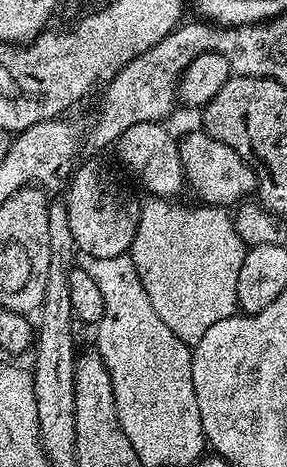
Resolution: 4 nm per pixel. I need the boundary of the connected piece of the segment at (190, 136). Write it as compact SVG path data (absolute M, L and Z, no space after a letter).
M204 130L189 132L185 137L180 137L177 150L188 191L193 191L201 199L198 201L202 205L233 206L242 198L254 195L257 179L251 166L247 166L247 162L243 162L243 158L239 158L231 146L223 146L223 142L211 138Z

